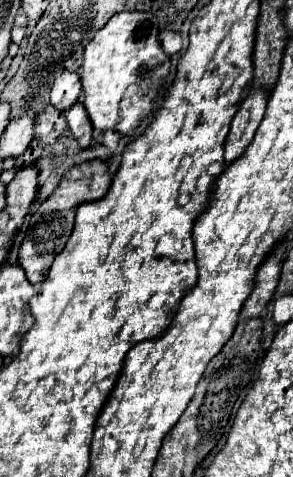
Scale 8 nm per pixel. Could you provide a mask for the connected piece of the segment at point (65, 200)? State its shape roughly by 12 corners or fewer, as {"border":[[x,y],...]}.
{"border":[[104,160],[68,170],[30,216],[18,262],[44,282],[66,246],[76,208],[100,200]]}

